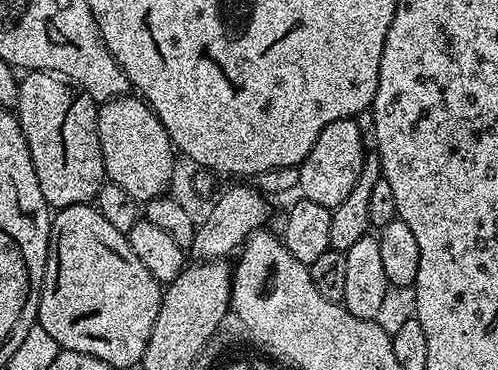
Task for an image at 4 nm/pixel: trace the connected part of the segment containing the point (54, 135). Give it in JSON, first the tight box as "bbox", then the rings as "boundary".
{"bbox":[16,71,106,211],"boundary":[[[28,71],[20,77],[20,94],[16,104],[18,120],[22,135],[30,147],[30,159],[34,163],[34,175],[38,175],[38,187],[42,187],[49,210],[59,211],[71,205],[89,204],[106,180],[102,147],[98,139],[97,108],[97,102],[92,100],[89,93],[77,91],[59,76]]]}

